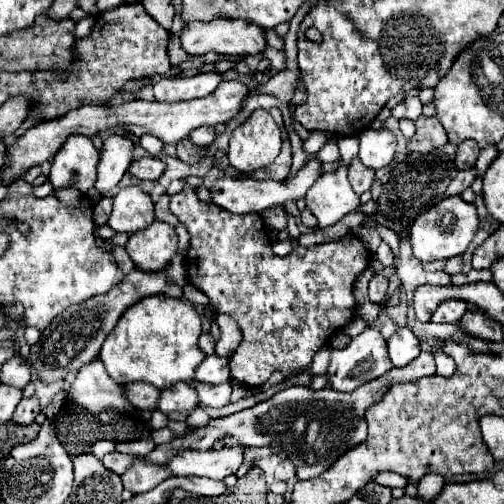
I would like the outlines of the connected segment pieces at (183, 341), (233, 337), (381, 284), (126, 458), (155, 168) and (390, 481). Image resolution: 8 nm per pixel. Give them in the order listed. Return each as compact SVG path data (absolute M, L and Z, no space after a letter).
M155 294L149 298L139 300L139 306L131 306L129 312L123 314L121 322L117 322L115 330L105 338L105 344L101 346L99 358L107 368L107 374L123 384L123 382L149 382L155 388L163 390L179 380L183 382L191 382L193 374L195 374L195 366L201 364L201 360L205 358L205 354L199 350L199 334L201 334L201 320L199 314L195 310L193 304L185 302L185 300L177 300L177 298L169 298L165 294Z
M217 314L217 324L221 328L221 338L217 342L217 348L215 348L215 354L223 356L223 358L229 358L239 340L241 340L241 330L239 330L239 324L235 322L235 318L231 318L229 314Z
M377 274L369 284L369 300L371 302L383 302L385 294L387 294L387 278Z
M111 452L111 454L105 454L105 456L101 458L103 466L109 468L111 472L115 472L115 474L123 474L123 472L129 468L131 460L135 460L135 456L119 454L119 452Z
M153 156L135 160L135 162L129 166L129 172L131 172L135 178L141 178L141 180L159 180L165 170L167 170L165 162L159 160L159 158L153 158Z
M381 472L377 478L375 478L377 484L383 484L383 486L389 486L389 488L405 488L409 482L405 476L399 476L399 474L391 474L391 472Z

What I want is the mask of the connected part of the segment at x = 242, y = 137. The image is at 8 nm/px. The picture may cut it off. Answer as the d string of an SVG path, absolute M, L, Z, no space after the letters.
M255 110L251 118L239 126L231 140L227 158L239 174L267 168L281 152L281 128L267 110Z

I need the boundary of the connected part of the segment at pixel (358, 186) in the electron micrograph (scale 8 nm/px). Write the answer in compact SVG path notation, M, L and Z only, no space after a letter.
M355 158L355 160L351 160L351 164L349 164L349 182L351 182L351 186L353 186L353 190L355 190L357 194L363 194L363 192L367 192L367 190L371 188L371 184L375 182L375 170L363 166L361 160Z

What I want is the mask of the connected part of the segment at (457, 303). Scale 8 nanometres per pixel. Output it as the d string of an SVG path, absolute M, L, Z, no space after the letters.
M457 298L443 300L437 310L431 314L431 322L457 322L467 312L467 304Z

